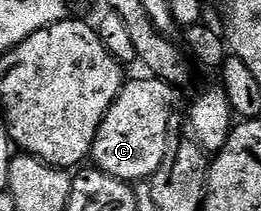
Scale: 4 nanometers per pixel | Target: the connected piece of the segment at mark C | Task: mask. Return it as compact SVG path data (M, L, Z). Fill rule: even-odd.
M142 77L124 81L117 100L105 112L105 120L101 120L90 156L98 170L128 184L150 180L161 168L167 151L169 116L173 113L171 101L176 94L167 82Z

